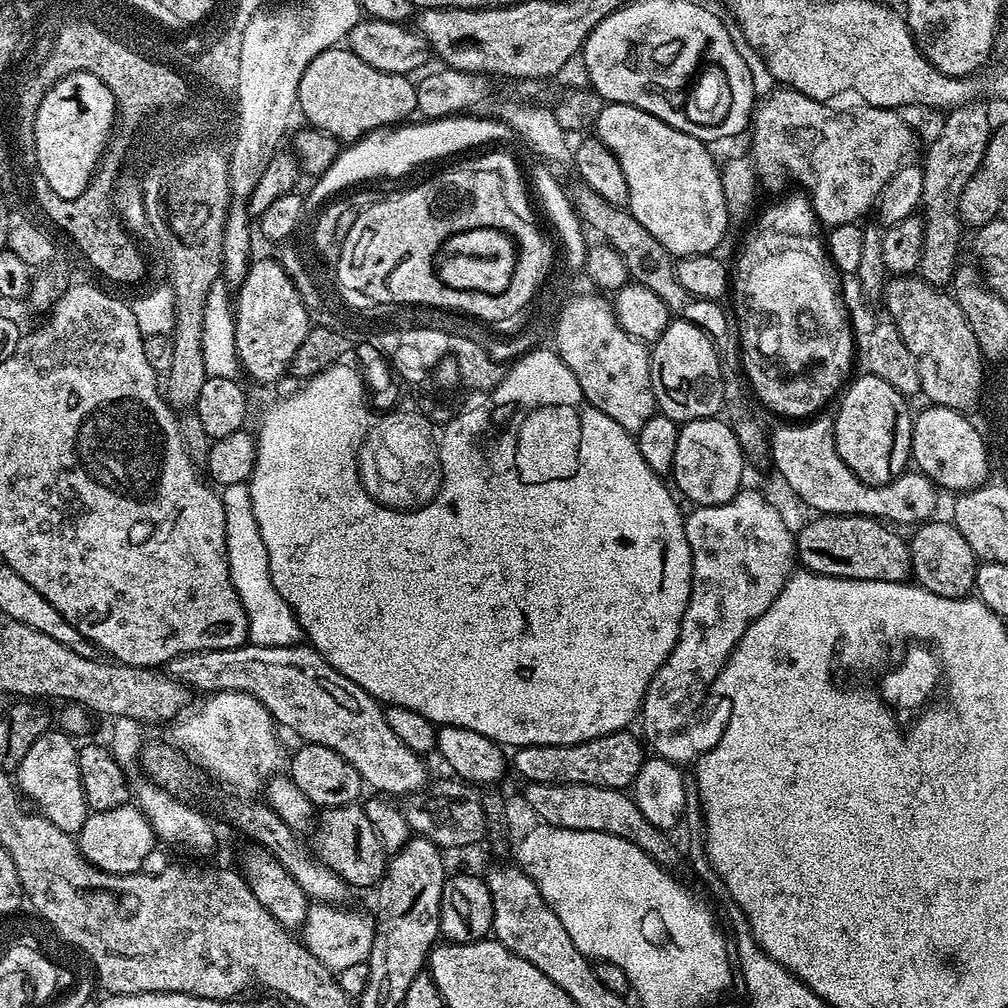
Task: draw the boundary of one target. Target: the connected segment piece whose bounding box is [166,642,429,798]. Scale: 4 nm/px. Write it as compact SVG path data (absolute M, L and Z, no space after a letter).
M245 642L237 648L182 654L168 661L166 671L196 694L245 692L258 698L281 729L297 732L301 741L338 750L358 770L369 789L380 791L377 793L403 798L419 792L429 779L422 757L386 726L384 708L378 701L362 690L362 686L338 674L311 646L303 643L262 646Z

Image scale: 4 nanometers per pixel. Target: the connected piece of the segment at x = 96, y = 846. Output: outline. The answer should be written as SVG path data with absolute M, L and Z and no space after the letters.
M131 803L120 808L105 812L92 812L86 818L82 830L78 833L80 853L91 864L114 874L139 872L145 867L144 859L152 852L152 847L158 844L157 836L150 822Z

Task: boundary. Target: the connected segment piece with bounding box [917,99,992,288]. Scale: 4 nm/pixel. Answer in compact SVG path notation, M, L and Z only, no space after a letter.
M977 99L951 109L922 159L923 198L920 214L924 228L917 273L922 280L939 288L947 287L953 281L960 260L960 238L964 230L957 214L958 197L966 182L980 168L992 133L992 121L985 104L985 101Z

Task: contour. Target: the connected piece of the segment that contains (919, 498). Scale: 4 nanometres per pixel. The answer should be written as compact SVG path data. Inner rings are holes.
M824 414L807 422L784 422L781 428L771 429L770 460L776 463L788 488L816 514L860 515L879 518L893 525L919 526L935 517L938 489L923 472L905 471L904 475L888 484L867 484L842 462L836 445L836 430Z

